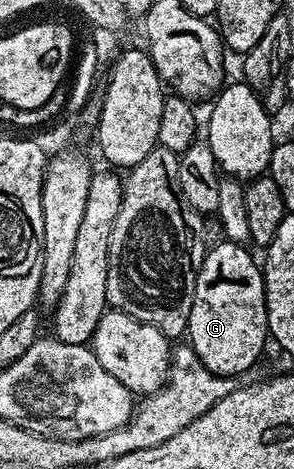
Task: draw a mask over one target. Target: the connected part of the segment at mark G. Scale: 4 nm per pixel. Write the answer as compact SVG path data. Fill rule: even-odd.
M224 239L223 244L215 244L207 252L207 257L201 260L195 273L195 293L193 306L189 310L186 339L189 347L201 358L208 370L218 376L239 378L242 372L247 372L259 360L263 347L269 344L267 330L267 299L263 289L263 269L258 259L251 257L252 249L242 243Z

